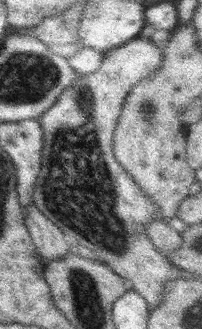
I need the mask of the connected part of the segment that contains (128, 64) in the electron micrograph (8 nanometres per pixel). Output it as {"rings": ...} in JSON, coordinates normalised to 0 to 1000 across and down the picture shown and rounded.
{"rings":[[[678,109],[673,116],[634,125],[614,137],[584,143],[584,149],[550,149],[520,158],[500,201],[465,222],[386,225],[381,243],[332,264],[292,292],[287,301],[262,313],[248,331],[233,331],[198,356],[183,356],[188,368],[213,386],[213,447],[208,480],[198,480],[198,529],[188,547],[178,547],[178,565],[168,565],[168,584],[158,584],[158,611],[168,623],[228,657],[267,684],[277,684],[327,717],[361,720],[396,745],[431,751],[465,763],[465,769],[500,787],[535,799],[545,812],[594,839],[609,854],[634,866],[634,875],[653,884],[673,884],[693,903],[703,903],[723,921],[733,921],[743,942],[757,942],[782,924],[812,915],[812,891],[822,891],[827,854],[866,851],[891,839],[911,836],[911,824],[886,818],[866,805],[851,805],[832,790],[827,778],[792,760],[772,757],[757,739],[743,733],[733,711],[723,711],[723,684],[733,678],[812,678],[832,684],[842,663],[812,663],[807,647],[787,641],[762,611],[733,602],[733,593],[703,584],[703,574],[653,547],[653,538],[634,532],[594,502],[584,489],[564,483],[564,465],[554,465],[554,416],[564,416],[564,398],[574,398],[574,374],[584,374],[584,356],[604,343],[604,313],[624,301],[624,289],[644,283],[668,258],[683,258],[718,234],[738,234],[767,210],[787,210],[807,188],[807,155],[762,131],[748,119],[703,116]]]}

